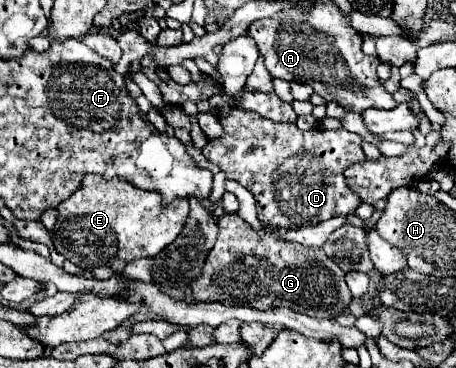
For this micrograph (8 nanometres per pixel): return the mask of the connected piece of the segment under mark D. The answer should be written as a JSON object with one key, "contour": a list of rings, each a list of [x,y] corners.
{"contour":[[[237,105],[229,111],[227,117],[219,119],[223,125],[223,137],[209,141],[203,147],[205,159],[217,163],[221,171],[227,175],[227,179],[233,179],[247,187],[255,199],[257,199],[257,217],[261,223],[269,223],[277,229],[301,229],[307,225],[317,225],[321,221],[327,221],[337,215],[355,213],[355,209],[361,205],[357,193],[345,185],[345,169],[347,165],[357,165],[365,161],[363,153],[363,139],[357,133],[351,133],[347,129],[309,129],[303,131],[294,123],[275,123],[269,119],[259,117],[257,113],[237,109]]]}

